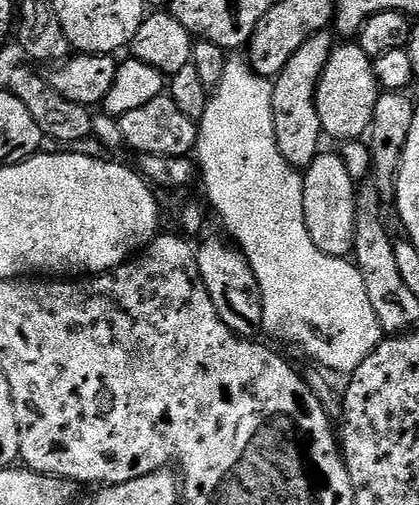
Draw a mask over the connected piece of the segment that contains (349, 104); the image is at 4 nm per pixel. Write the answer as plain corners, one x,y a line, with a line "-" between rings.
346,41
343,47
335,46
330,52
330,59
322,76
318,79
318,91
314,94
314,104
318,107
318,116
323,132
337,141
358,141
370,129
370,121
374,116
376,101
380,94
380,86
374,75
375,60
359,46
357,42

